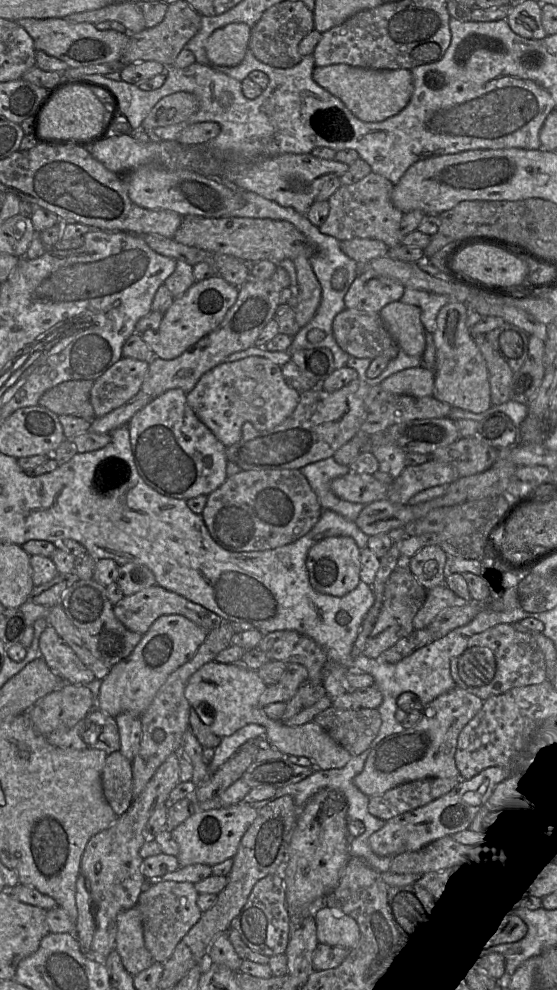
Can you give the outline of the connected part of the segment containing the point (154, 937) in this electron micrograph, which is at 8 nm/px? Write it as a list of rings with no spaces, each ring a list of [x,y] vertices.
[[[162,880],[150,882],[139,895],[136,907],[141,914],[145,947],[154,962],[164,963],[203,912],[197,905],[199,893],[193,883]]]

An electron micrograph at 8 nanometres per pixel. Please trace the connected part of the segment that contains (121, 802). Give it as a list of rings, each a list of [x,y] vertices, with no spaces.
[[[120,751],[107,755],[102,771],[102,789],[118,817],[128,810],[133,801],[132,786],[132,762]]]

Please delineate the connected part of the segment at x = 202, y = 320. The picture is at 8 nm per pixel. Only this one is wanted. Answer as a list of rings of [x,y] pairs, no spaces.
[[[219,275],[195,282],[183,295],[174,298],[157,329],[148,329],[140,335],[142,340],[153,351],[155,357],[170,360],[180,356],[217,328],[227,311],[235,303],[238,289]]]

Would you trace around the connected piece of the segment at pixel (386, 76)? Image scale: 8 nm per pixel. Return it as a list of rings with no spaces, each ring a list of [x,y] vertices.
[[[332,64],[315,67],[313,80],[339,98],[351,113],[363,122],[380,122],[402,111],[413,93],[413,78],[409,69],[377,70]]]

